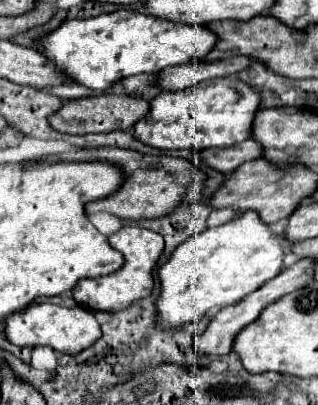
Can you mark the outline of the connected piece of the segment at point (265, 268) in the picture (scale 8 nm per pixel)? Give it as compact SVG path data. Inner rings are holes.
M246 211L230 223L190 237L158 271L162 281L162 293L156 301L160 327L186 325L214 309L238 303L282 271L286 245L286 237L266 225L256 211Z

